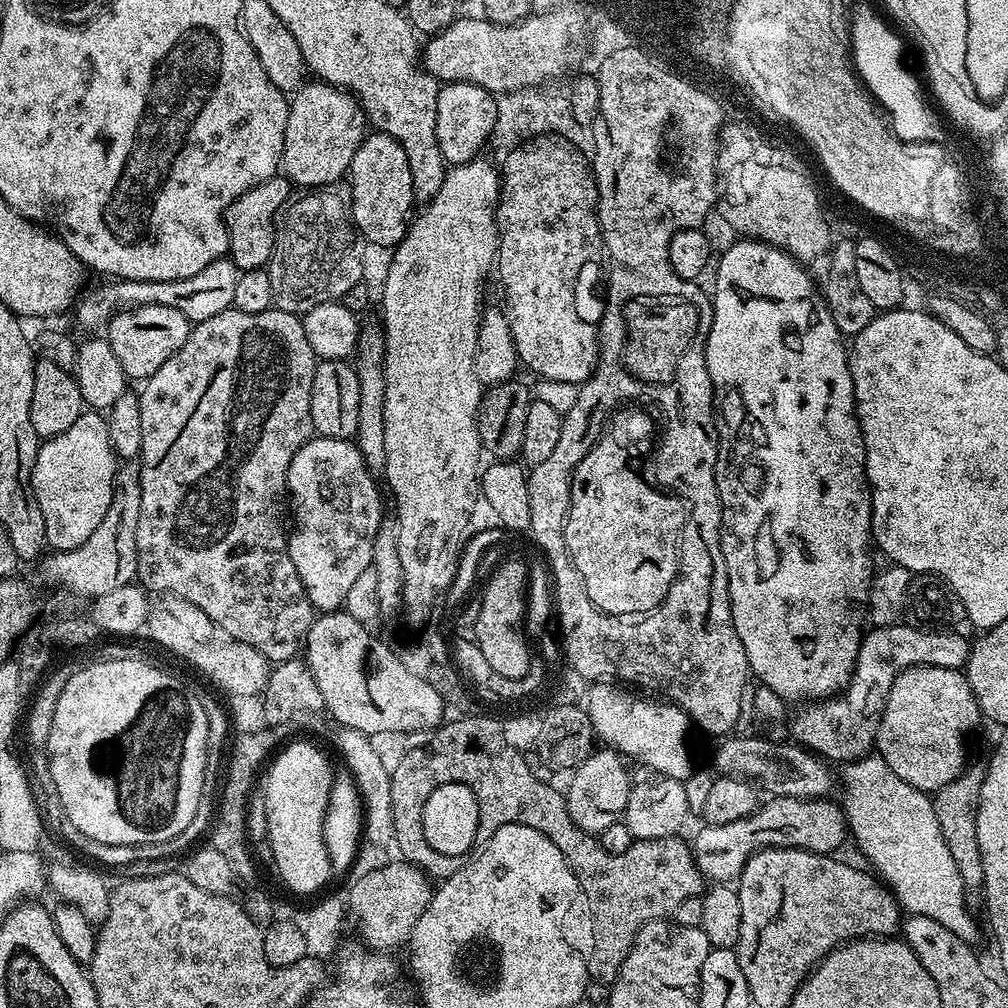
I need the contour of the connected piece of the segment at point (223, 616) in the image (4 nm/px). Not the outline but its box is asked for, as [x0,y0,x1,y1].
[136,306,318,665]

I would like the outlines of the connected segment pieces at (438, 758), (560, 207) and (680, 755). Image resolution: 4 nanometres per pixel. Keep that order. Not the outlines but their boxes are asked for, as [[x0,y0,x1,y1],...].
[[390,714,706,986],[498,140,604,386],[586,682,694,782]]

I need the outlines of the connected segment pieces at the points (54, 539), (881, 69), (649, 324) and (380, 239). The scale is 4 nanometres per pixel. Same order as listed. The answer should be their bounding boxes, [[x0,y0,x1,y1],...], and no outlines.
[[32,410,118,554],[850,2,943,144],[624,302,700,386],[350,131,414,249]]

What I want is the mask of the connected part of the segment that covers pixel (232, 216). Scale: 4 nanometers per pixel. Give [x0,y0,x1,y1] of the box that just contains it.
[225,174,293,272]

